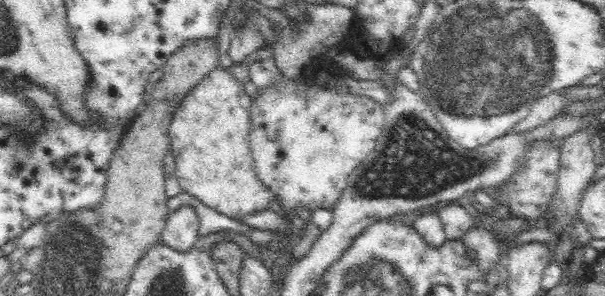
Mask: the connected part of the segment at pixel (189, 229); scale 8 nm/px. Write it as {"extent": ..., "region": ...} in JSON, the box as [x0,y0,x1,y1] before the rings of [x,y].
{"extent":[161,205,200,251],"region":[[[180,205],[170,214],[161,241],[180,251],[188,250],[197,245],[199,225],[200,219],[198,219],[196,207],[194,205]]]}

